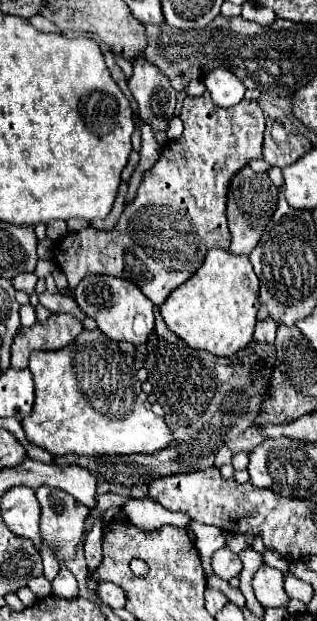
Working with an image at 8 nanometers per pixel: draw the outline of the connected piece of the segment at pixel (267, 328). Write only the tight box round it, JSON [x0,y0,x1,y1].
[253,317,277,343]

